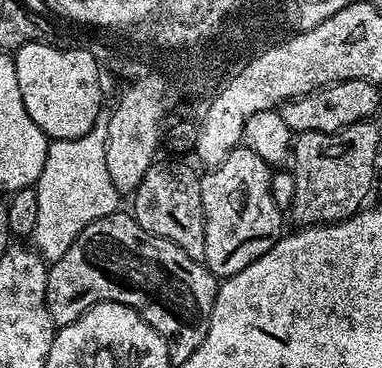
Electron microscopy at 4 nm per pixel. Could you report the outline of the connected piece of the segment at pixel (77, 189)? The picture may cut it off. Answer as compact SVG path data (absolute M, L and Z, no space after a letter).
M97 121L90 133L82 137L49 142L46 165L34 185L38 197L38 225L30 236L40 258L49 264L58 262L86 225L117 214L119 207L116 206L122 195L116 190L114 181L110 181L110 169L106 167L107 132L107 122Z

